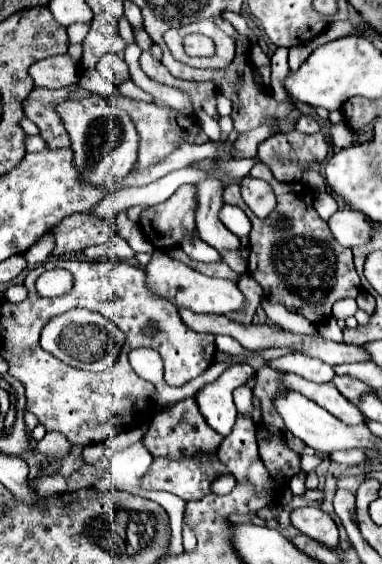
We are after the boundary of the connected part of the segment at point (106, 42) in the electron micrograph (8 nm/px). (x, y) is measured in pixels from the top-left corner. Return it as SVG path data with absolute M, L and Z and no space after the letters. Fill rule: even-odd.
M98 16L90 24L90 32L82 42L82 56L80 66L84 72L94 70L100 56L108 52L122 52L124 40L118 34L118 20L114 16Z

